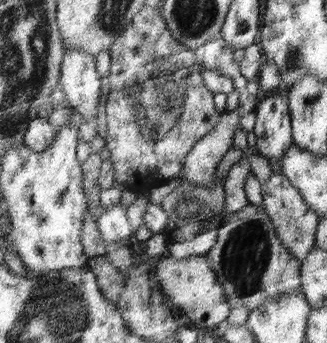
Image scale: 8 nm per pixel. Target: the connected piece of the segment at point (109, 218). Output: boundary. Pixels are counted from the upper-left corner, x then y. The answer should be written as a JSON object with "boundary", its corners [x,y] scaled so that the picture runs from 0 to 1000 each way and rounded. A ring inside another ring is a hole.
{"boundary":[[[355,598],[315,612],[297,636],[312,697],[327,714],[346,708],[404,708],[404,685],[413,685],[398,638],[385,627],[385,603]]]}

